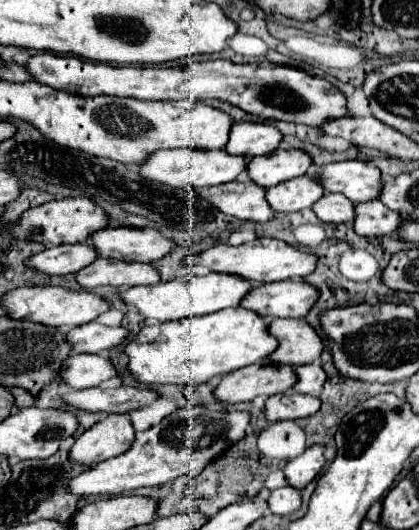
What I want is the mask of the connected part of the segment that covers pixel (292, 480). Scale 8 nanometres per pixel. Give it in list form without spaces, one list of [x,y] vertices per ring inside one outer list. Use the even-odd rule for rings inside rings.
[[[321,444],[309,446],[303,454],[299,454],[297,458],[291,458],[283,466],[283,474],[289,482],[289,486],[301,490],[321,472],[321,468],[325,466],[323,450],[325,450],[325,446],[321,446]]]

